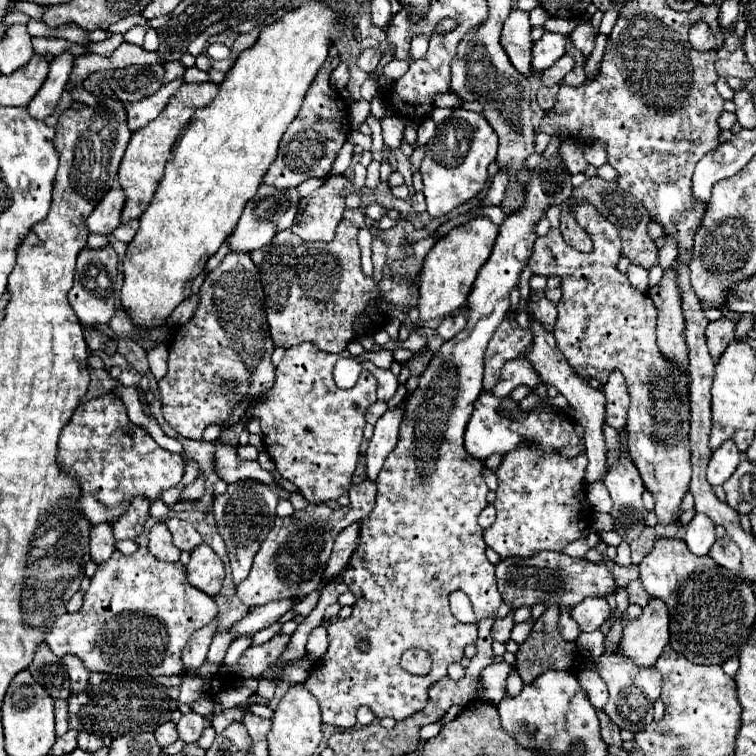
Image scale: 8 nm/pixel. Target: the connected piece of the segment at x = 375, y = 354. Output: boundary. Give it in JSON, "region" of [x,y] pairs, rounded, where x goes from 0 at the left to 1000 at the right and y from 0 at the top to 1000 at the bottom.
{"region":[[[497,462],[497,464],[487,464],[487,467],[481,467],[481,470],[476,470],[476,472],[468,472],[474,480],[484,480],[484,478],[489,478],[489,480],[495,480],[497,485],[503,485],[503,488],[516,488],[516,483],[519,483],[519,464],[513,464],[513,462]]]}

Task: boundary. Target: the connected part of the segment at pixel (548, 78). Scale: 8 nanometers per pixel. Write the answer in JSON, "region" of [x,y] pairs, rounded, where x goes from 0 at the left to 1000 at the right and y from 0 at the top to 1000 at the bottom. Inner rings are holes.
{"region":[[[743,73],[728,91],[722,91],[722,94],[717,97],[717,110],[720,110],[720,115],[730,115],[730,112],[741,110],[743,102],[746,102],[751,94],[757,94],[759,89],[762,89],[759,75]]]}

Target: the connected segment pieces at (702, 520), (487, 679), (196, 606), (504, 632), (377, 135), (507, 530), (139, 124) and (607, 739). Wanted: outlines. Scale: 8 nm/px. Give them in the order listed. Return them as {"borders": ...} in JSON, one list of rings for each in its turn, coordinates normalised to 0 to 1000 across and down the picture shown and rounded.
{"borders":[[[[921,681],[910,692],[910,697],[902,702],[902,713],[907,716],[910,726],[918,734],[937,734],[937,729],[942,726],[944,716],[947,716],[944,692],[939,687],[934,687],[934,681]]],[[[653,877],[646,880],[638,888],[638,901],[640,901],[640,927],[646,930],[659,930],[669,919],[669,898],[680,880],[672,877]]],[[[185,724],[177,734],[161,734],[151,729],[148,737],[130,747],[127,761],[116,782],[111,784],[111,800],[103,811],[79,813],[63,832],[58,851],[74,869],[101,866],[116,888],[151,890],[172,896],[209,896],[241,890],[241,858],[251,840],[275,827],[288,811],[283,792],[246,769],[246,750],[238,745],[220,745],[206,739],[196,724]]],[[[677,808],[667,819],[656,819],[653,827],[651,827],[651,843],[653,843],[653,848],[669,851],[675,845],[677,829],[680,829],[680,824],[677,824]]],[[[489,151],[484,157],[484,163],[487,163],[491,172],[492,200],[507,198],[508,187],[505,181],[504,160]]],[[[685,591],[675,602],[669,602],[656,623],[659,649],[656,649],[656,689],[648,700],[640,702],[640,716],[648,726],[659,731],[661,739],[675,737],[706,737],[712,729],[743,729],[751,718],[765,716],[770,705],[780,697],[778,687],[783,681],[780,668],[772,652],[772,623],[778,607],[765,602],[765,607],[743,607],[741,602],[712,602],[704,591]]],[[[230,104],[228,110],[212,115],[204,126],[198,126],[188,134],[180,134],[180,136],[169,136],[167,139],[167,160],[169,160],[172,173],[177,176],[177,173],[188,171],[190,165],[196,165],[198,160],[204,160],[209,155],[209,149],[220,142],[222,131],[235,120],[235,115],[241,110],[243,110],[241,104]]],[[[791,943],[791,951],[794,951],[794,972],[796,972],[796,980],[802,985],[823,985],[823,978],[820,978],[820,964],[807,954],[807,948],[802,943]]]]}

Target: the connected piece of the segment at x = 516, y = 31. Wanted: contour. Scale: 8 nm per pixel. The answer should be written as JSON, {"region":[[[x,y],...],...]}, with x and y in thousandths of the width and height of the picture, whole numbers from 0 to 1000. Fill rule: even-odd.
{"region":[[[680,12],[667,28],[661,57],[672,70],[677,86],[696,102],[704,99],[704,52],[701,52],[698,17]]]}

